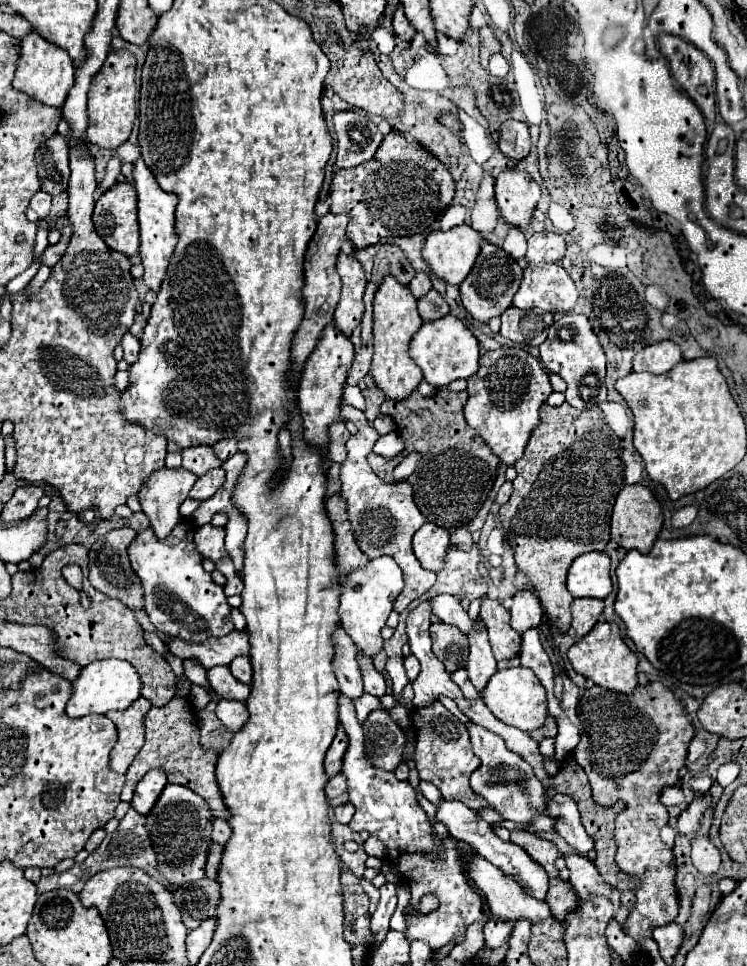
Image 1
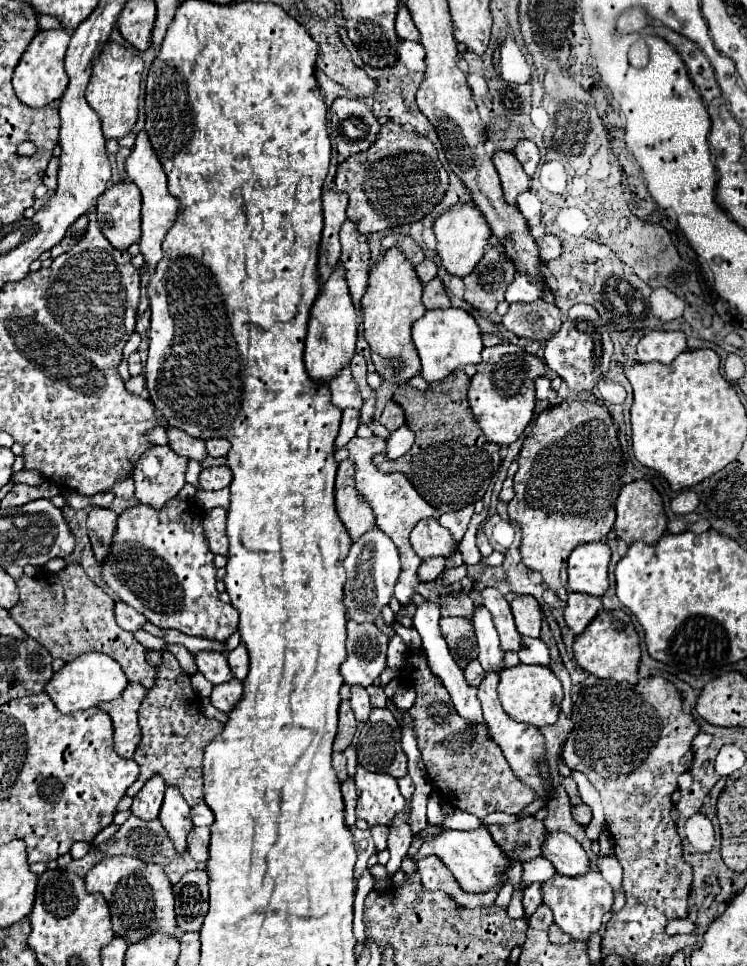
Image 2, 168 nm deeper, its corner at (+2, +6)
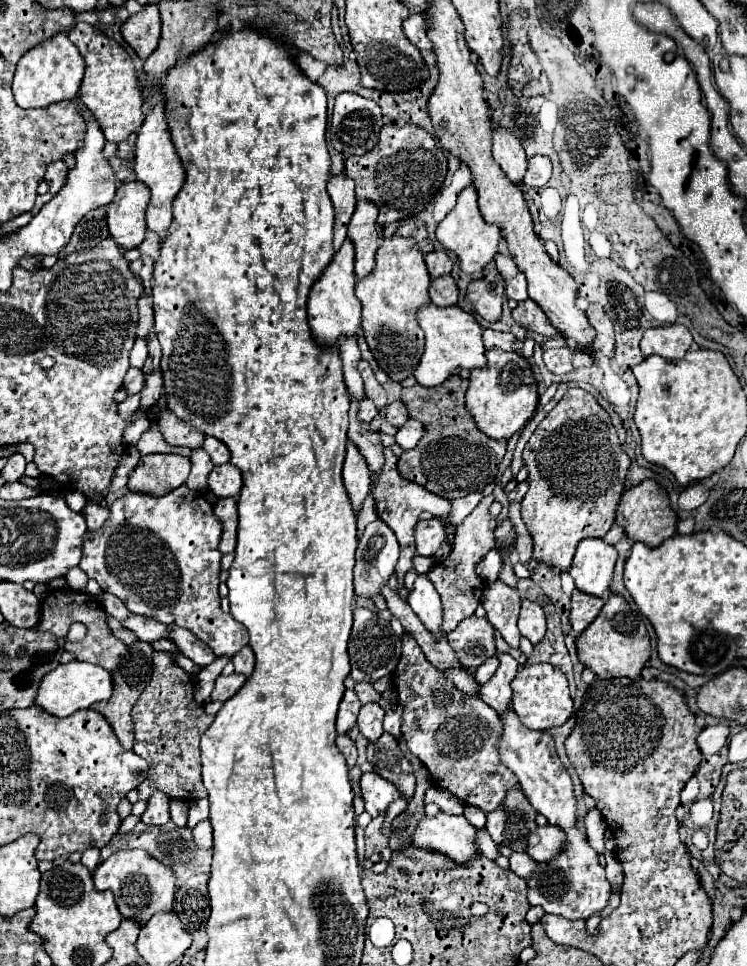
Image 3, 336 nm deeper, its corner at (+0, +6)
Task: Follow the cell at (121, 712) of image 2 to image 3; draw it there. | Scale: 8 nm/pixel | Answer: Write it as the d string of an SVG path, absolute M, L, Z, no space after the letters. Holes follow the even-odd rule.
M138 641L138 643L130 645L130 647L128 647L128 653L126 653L126 661L122 661L122 669L118 669L118 671L112 675L112 677L114 677L114 693L112 693L112 697L106 701L106 705L104 705L104 701L98 703L98 705L92 705L92 709L100 711L100 713L106 717L106 721L112 725L114 733L116 733L118 739L120 739L120 745L122 745L126 751L130 751L132 745L134 745L134 731L132 731L130 711L132 711L132 705L136 705L138 697L142 695L144 687L148 685L148 681L150 681L150 677L152 677L152 653L154 653L154 649L150 647L150 643Z

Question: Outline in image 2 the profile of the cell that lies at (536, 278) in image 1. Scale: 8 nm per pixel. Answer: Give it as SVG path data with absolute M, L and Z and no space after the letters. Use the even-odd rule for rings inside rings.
M516 273L516 279L506 289L506 301L508 303L536 301L538 297L540 297L540 287L534 285L526 275L520 275L520 273Z

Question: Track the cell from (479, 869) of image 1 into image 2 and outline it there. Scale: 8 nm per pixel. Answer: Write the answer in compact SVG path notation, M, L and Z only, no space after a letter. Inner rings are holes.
M478 827L472 831L454 831L454 829L442 829L436 837L422 843L418 855L414 861L426 855L436 855L442 859L442 863L452 871L456 881L466 893L484 893L498 885L500 871L508 869L508 857L500 851L500 847L492 841L488 829Z

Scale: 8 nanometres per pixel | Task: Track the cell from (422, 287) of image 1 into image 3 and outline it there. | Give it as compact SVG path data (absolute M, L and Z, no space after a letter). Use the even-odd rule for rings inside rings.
M432 251L426 255L426 267L432 279L448 275L452 271L452 259L446 251Z

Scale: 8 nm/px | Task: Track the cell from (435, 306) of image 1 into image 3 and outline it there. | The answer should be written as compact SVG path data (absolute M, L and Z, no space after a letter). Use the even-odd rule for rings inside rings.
M450 275L434 279L428 291L430 291L430 301L436 307L450 307L450 305L456 305L458 301L458 287Z

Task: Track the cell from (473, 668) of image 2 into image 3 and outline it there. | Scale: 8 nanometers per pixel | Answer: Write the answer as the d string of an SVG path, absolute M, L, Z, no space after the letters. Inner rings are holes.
M490 657L490 659L486 659L480 667L476 667L476 681L480 683L480 685L484 685L486 681L490 681L490 677L494 675L494 669L498 667L498 659L496 657Z

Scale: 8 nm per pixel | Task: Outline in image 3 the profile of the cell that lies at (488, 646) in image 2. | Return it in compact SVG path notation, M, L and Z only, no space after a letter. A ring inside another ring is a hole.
M496 653L496 659L500 661L500 665L498 665L494 677L486 685L482 685L480 697L490 707L494 707L498 713L502 713L502 709L506 709L506 705L510 705L510 701L512 701L510 681L514 679L514 675L518 671L518 661L508 653Z

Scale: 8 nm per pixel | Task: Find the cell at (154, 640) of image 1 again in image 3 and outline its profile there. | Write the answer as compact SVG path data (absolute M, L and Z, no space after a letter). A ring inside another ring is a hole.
M104 593L104 595L102 595L102 607L104 607L104 611L106 611L108 615L116 617L118 621L126 621L128 615L130 615L130 609L128 609L118 597L114 597L114 595L110 595L110 593Z

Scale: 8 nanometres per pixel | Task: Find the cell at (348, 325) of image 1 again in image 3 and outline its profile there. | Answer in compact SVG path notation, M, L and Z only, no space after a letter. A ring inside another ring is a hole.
M358 201L352 221L348 225L348 239L354 245L354 275L356 279L364 279L374 269L374 255L380 245L378 225L376 225L378 209L370 201Z

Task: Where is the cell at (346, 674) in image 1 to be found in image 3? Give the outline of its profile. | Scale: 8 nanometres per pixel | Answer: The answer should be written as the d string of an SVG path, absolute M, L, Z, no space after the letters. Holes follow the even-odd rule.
M366 703L358 715L358 729L368 741L376 741L382 735L384 709L378 703Z

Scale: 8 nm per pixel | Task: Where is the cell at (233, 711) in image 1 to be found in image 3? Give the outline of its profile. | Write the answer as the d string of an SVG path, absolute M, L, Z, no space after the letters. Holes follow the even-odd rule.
M232 673L228 677L220 675L216 679L216 685L214 685L214 691L212 691L212 701L228 701L230 697L234 697L238 693L238 689L244 685L246 677L244 675L238 675L238 673Z

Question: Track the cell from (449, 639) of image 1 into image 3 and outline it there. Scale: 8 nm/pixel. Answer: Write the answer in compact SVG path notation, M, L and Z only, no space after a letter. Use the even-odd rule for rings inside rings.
M472 615L464 619L454 631L446 633L446 639L454 649L458 661L470 669L482 665L482 661L496 653L492 625L486 617Z

